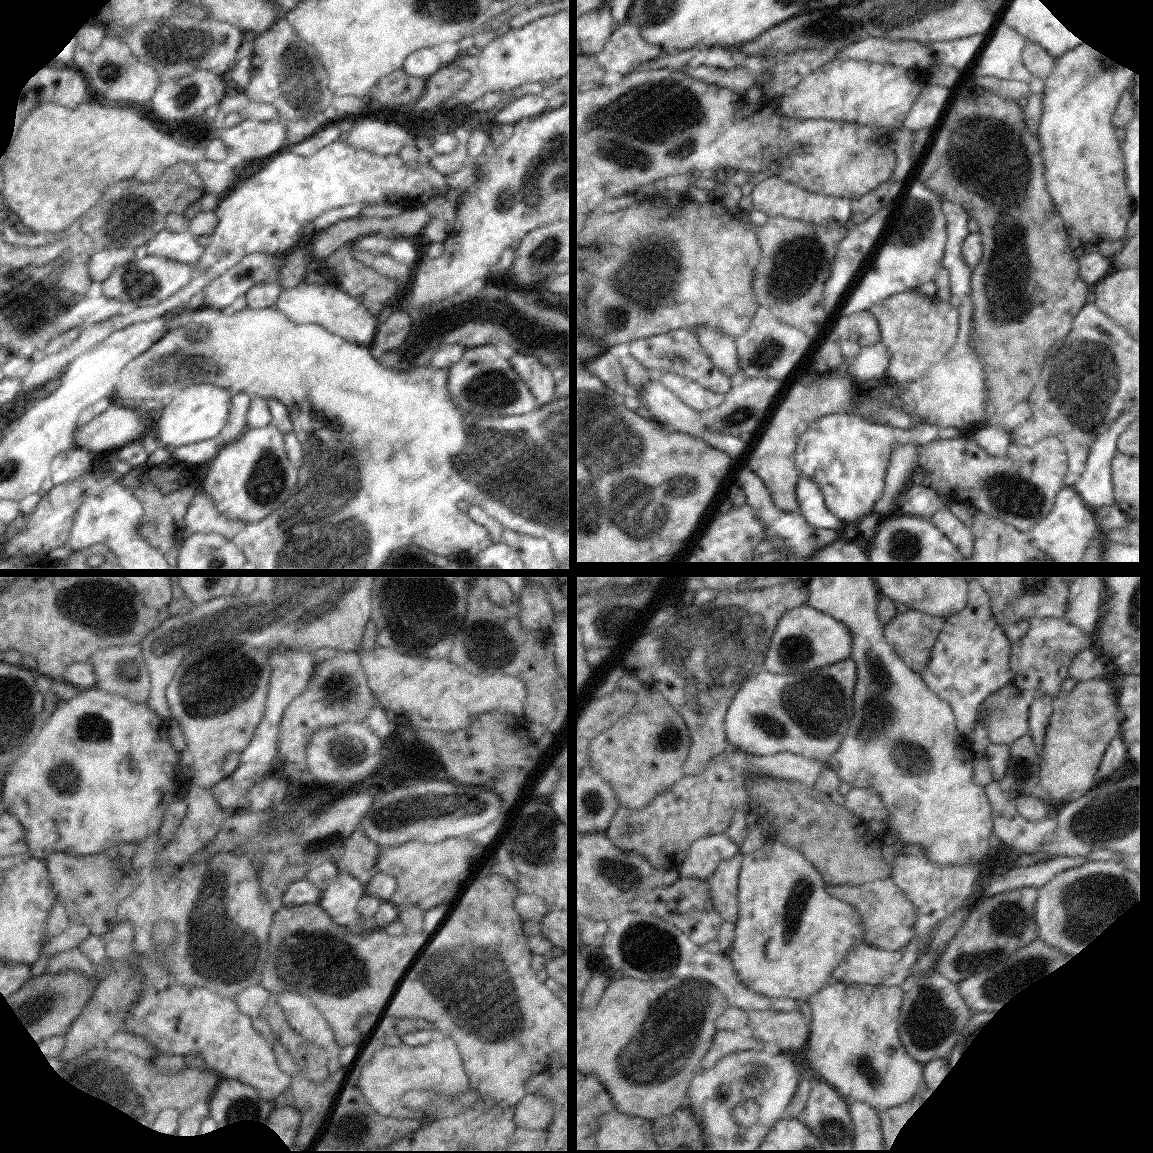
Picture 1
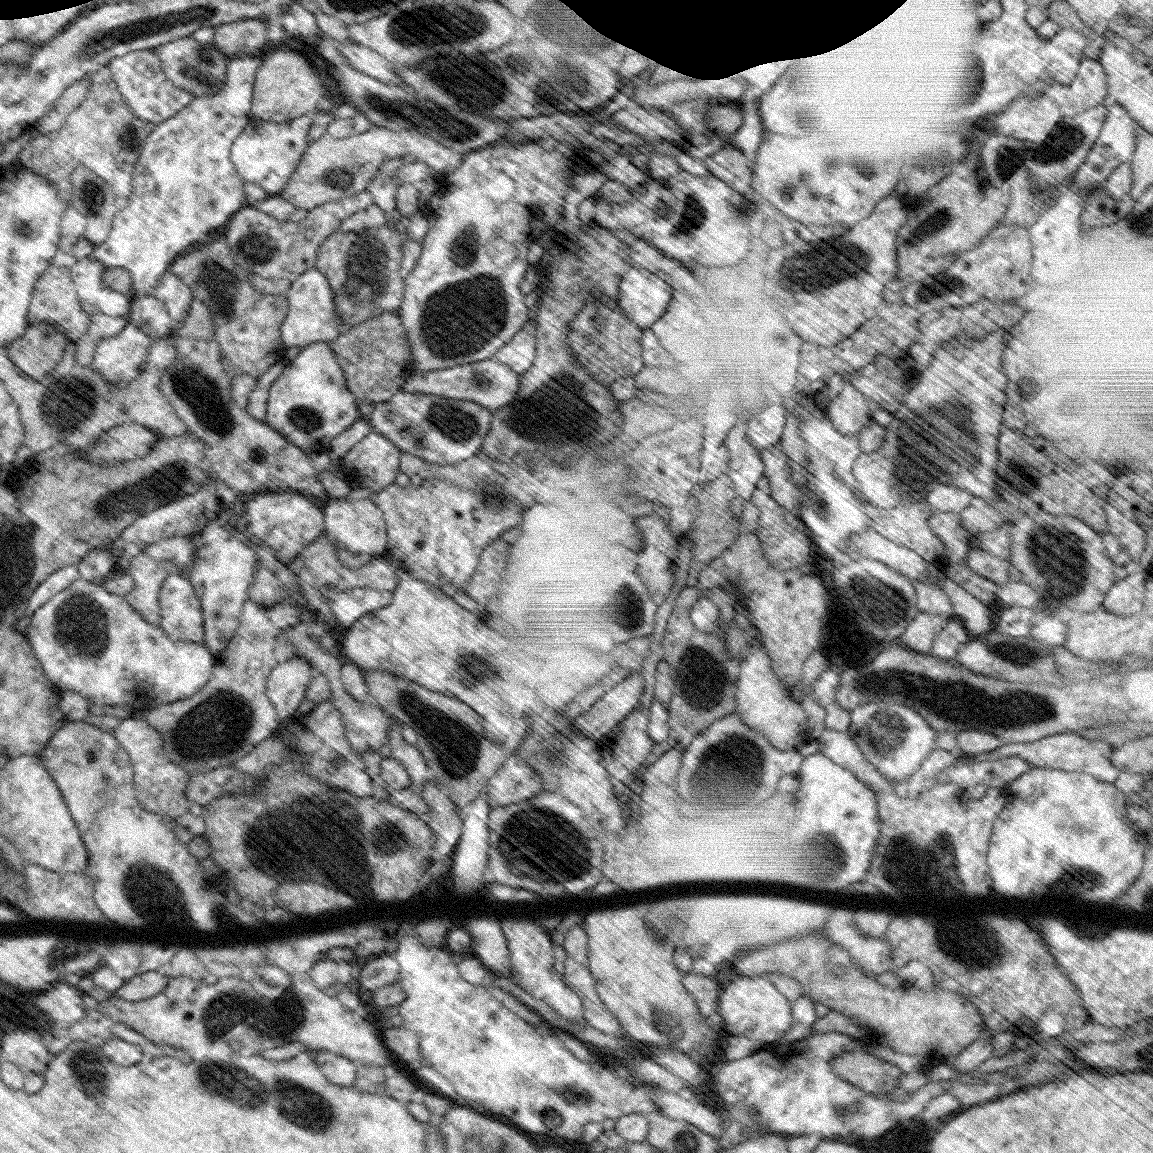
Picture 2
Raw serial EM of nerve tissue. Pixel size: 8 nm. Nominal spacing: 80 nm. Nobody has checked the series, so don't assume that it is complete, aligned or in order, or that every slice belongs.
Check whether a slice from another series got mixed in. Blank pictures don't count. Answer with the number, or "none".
none

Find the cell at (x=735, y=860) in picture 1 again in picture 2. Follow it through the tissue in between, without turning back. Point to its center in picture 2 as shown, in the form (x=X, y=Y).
(x=682, y=331)

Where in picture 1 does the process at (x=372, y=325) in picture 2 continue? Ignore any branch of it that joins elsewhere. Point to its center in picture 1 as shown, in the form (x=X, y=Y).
(x=910, y=634)

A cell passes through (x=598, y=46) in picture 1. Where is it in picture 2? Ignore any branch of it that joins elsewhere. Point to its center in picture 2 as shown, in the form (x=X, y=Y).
(x=140, y=988)

